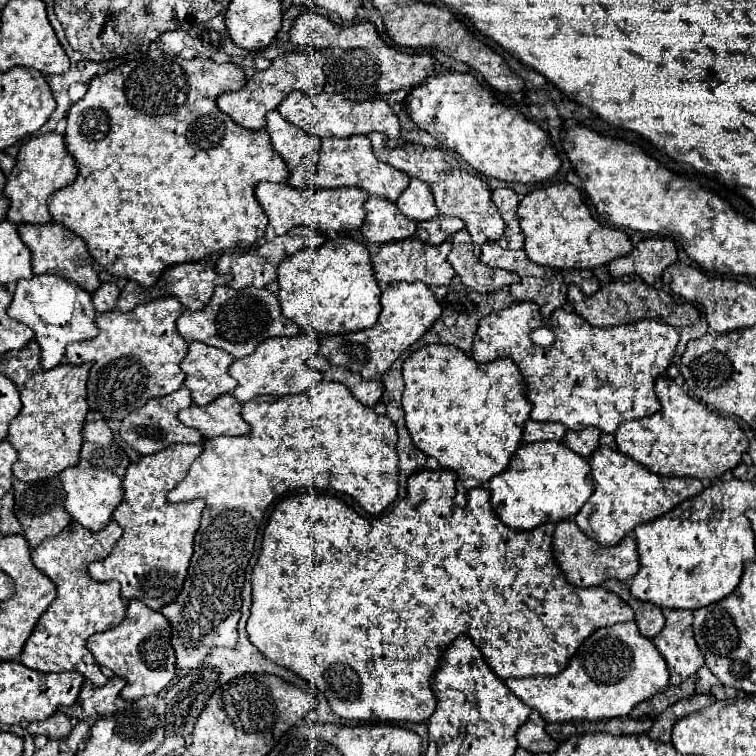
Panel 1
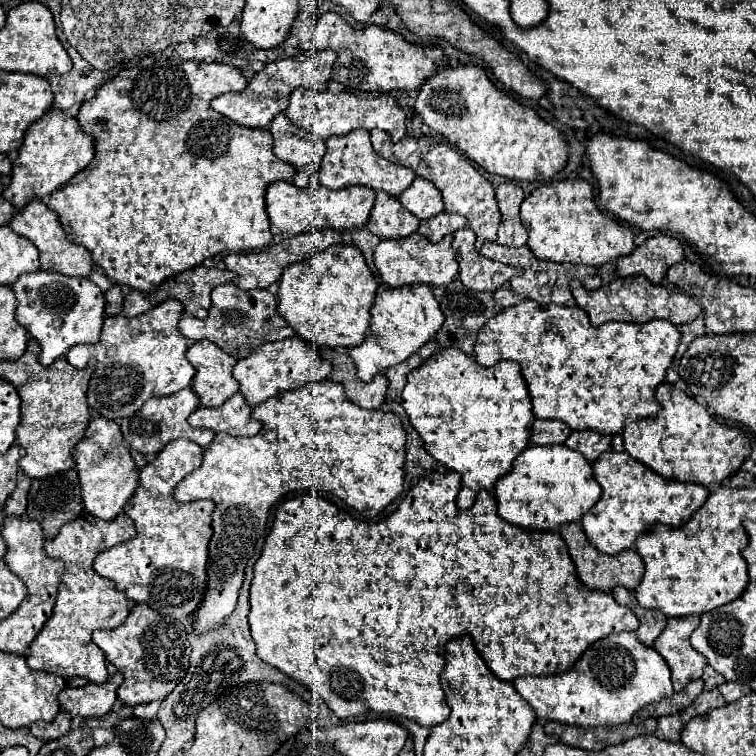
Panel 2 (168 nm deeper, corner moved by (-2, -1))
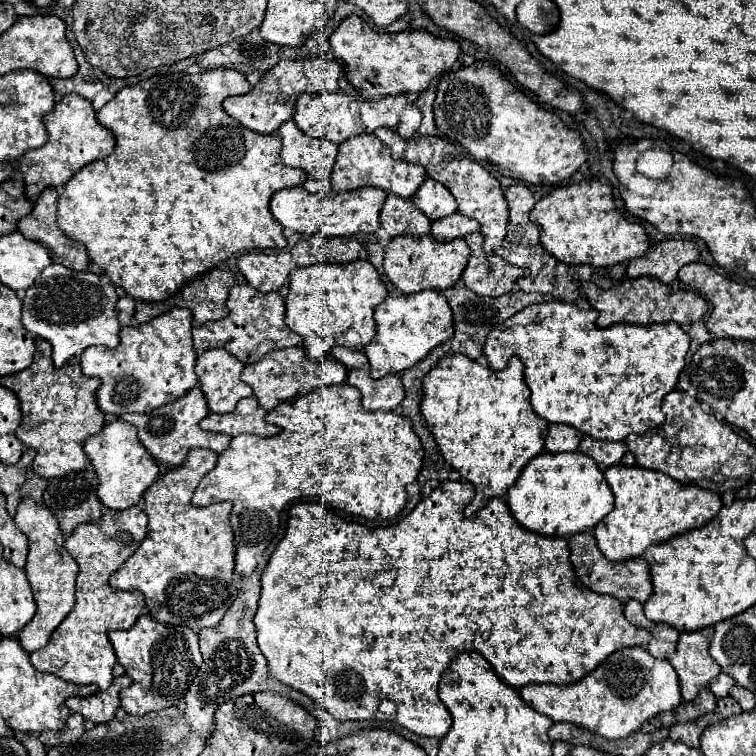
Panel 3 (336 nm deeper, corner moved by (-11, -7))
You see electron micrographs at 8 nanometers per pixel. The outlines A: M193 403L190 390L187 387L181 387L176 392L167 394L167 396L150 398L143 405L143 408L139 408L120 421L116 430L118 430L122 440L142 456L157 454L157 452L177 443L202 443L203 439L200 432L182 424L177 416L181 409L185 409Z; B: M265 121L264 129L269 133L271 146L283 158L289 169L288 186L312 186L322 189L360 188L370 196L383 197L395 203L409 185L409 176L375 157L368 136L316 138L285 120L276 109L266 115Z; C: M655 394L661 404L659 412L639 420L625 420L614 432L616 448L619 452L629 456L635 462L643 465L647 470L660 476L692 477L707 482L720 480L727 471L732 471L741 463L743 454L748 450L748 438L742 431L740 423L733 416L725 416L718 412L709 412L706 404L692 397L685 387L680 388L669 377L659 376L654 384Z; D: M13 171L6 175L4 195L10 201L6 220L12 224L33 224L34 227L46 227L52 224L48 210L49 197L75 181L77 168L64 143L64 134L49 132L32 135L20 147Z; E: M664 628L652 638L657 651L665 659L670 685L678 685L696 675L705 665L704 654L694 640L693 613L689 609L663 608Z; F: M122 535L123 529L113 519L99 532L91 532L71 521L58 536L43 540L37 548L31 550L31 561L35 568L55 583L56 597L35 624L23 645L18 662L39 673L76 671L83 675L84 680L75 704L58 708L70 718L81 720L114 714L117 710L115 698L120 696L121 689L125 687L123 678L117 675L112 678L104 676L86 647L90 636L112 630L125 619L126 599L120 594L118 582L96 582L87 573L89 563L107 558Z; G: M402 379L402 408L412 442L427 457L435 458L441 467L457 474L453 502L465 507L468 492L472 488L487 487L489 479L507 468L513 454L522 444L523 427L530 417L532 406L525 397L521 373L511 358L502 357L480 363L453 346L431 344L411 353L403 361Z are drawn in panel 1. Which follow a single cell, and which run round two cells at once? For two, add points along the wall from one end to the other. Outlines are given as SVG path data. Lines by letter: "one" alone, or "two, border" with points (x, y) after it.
A: one
B: two, border (321, 139), (317, 163), (314, 172), (309, 177), (309, 185)
C: one
D: one
E: one
F: two, border (108, 678), (104, 684), (99, 686), (96, 686), (86, 678), (84, 679)
G: one

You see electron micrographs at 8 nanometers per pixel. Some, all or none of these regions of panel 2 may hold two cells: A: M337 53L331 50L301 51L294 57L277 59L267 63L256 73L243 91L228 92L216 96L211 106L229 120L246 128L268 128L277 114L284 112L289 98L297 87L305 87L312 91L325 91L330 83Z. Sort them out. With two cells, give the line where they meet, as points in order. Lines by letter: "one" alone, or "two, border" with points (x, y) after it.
A: one

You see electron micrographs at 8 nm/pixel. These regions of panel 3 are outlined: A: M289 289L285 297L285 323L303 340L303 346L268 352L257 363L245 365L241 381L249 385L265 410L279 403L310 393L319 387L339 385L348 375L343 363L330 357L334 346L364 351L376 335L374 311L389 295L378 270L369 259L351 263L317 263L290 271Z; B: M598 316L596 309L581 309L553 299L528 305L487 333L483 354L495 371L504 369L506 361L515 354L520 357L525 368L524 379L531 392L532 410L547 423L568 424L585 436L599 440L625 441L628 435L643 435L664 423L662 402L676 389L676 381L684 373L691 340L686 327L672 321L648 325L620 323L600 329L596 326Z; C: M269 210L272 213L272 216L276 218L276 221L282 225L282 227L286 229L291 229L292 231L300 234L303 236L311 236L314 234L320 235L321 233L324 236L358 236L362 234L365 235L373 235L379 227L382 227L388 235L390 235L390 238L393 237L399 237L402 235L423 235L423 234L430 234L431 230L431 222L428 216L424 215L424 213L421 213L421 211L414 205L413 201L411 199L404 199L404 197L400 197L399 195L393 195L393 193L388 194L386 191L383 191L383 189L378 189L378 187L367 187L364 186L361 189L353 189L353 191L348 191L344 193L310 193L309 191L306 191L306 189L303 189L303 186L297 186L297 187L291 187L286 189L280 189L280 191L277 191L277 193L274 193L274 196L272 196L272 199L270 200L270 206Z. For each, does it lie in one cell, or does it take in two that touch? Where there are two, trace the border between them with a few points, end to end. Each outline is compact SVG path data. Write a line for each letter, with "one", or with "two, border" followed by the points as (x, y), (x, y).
A: two, border (303, 346), (305, 353), (313, 360), (329, 357)
B: one
C: two, border (388, 194), (379, 212), (378, 221), (381, 226)

